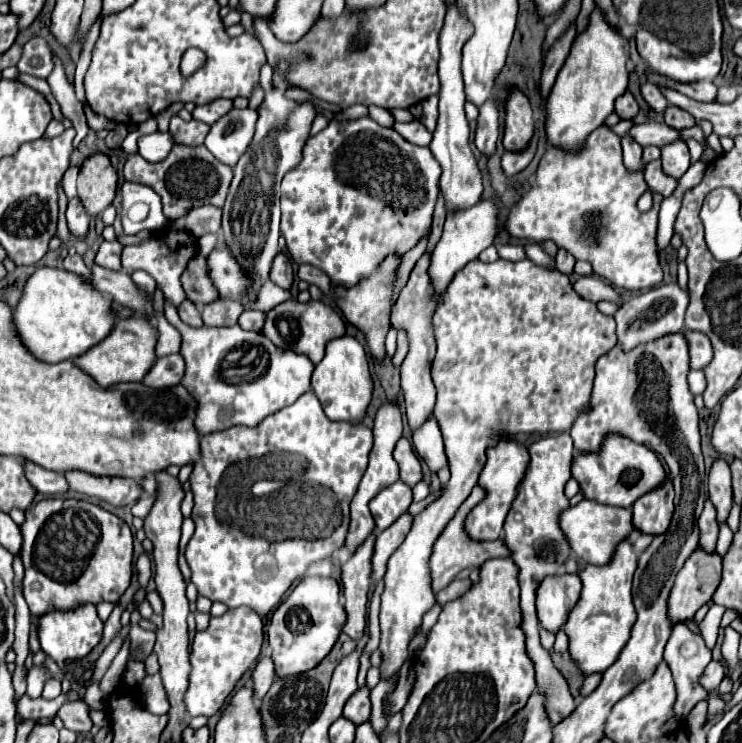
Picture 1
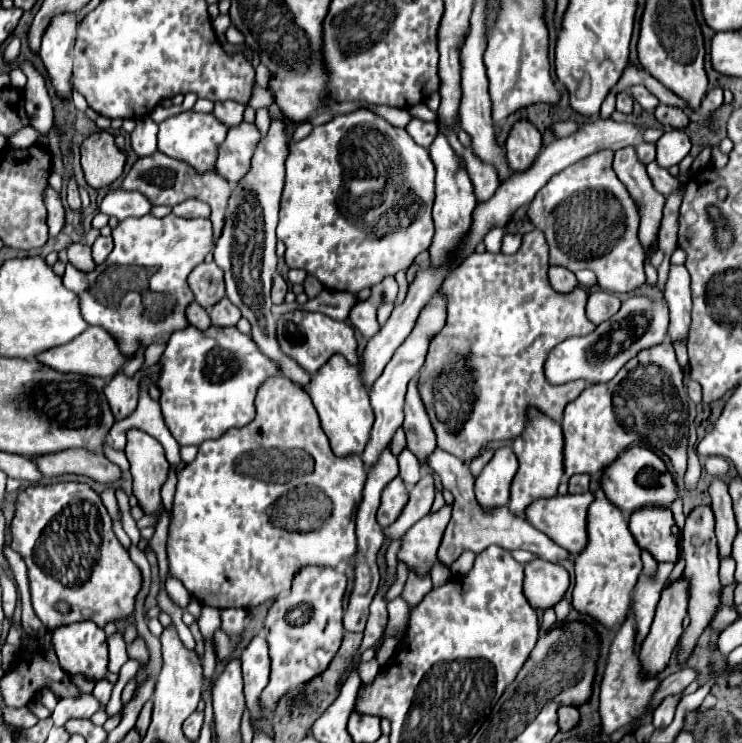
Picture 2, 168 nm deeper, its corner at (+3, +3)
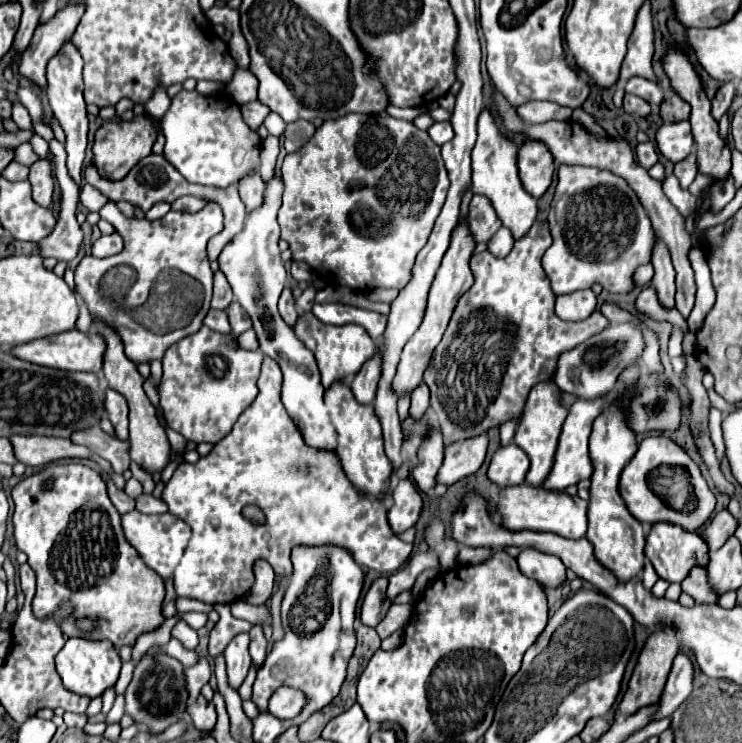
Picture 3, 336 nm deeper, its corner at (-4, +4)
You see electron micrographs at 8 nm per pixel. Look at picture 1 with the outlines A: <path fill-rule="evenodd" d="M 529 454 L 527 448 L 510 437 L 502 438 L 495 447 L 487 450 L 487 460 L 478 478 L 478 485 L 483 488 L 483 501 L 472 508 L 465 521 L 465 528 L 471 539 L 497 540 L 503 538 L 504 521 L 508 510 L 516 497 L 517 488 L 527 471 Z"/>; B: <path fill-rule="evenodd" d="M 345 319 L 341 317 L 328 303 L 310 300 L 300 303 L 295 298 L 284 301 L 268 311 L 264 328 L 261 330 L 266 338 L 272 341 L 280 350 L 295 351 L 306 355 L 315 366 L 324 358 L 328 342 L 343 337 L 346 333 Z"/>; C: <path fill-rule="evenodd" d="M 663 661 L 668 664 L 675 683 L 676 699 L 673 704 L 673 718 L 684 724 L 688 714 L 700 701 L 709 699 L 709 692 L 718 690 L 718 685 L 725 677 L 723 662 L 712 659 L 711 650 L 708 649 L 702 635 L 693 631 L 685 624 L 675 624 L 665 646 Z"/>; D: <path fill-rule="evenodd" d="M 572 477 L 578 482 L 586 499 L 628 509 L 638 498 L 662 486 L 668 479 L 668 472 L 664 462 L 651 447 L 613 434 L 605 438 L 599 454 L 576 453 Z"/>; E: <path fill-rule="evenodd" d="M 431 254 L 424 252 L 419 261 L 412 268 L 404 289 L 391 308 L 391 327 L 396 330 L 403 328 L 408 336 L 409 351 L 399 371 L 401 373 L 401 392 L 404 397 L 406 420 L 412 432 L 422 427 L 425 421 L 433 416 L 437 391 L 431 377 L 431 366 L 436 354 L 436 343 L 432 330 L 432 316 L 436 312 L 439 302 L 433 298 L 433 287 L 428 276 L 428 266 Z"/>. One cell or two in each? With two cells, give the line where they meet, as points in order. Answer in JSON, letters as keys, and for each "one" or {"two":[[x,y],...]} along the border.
{"A":"one","B":"one","C":{"two":[[712,659],[698,678],[699,683],[708,692]]},"D":"one","E":"one"}

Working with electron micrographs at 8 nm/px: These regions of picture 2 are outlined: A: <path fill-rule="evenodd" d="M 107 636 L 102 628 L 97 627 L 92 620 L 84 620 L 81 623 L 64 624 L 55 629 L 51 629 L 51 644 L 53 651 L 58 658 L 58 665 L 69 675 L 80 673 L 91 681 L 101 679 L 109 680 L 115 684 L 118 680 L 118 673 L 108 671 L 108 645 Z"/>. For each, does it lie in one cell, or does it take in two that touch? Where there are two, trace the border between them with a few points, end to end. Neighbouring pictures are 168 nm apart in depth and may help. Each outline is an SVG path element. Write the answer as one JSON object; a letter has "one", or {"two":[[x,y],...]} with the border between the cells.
{"A":"one"}

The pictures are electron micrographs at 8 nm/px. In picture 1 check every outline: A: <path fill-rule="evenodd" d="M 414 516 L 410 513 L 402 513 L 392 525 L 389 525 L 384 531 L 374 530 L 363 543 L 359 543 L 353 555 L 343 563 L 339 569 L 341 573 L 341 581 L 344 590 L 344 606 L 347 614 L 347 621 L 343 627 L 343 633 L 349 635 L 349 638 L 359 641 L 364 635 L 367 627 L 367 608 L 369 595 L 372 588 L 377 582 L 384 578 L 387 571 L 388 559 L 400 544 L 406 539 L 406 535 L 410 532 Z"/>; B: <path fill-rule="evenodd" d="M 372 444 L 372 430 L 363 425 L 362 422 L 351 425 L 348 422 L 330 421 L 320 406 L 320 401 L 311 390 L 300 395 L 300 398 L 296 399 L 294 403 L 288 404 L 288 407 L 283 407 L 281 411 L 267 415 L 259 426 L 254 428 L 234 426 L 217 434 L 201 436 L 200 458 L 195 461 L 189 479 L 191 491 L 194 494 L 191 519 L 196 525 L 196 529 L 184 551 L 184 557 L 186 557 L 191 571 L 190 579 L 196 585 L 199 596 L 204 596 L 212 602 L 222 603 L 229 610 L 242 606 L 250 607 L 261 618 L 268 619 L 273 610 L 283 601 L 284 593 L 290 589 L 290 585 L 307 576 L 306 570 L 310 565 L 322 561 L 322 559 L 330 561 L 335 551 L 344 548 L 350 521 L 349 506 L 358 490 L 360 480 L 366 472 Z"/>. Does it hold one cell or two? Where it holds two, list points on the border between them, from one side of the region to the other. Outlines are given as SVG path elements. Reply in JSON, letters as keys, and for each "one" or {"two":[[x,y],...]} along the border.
{"A":{"two":[[377,532],[371,556],[370,580],[374,584]]},"B":"one"}

